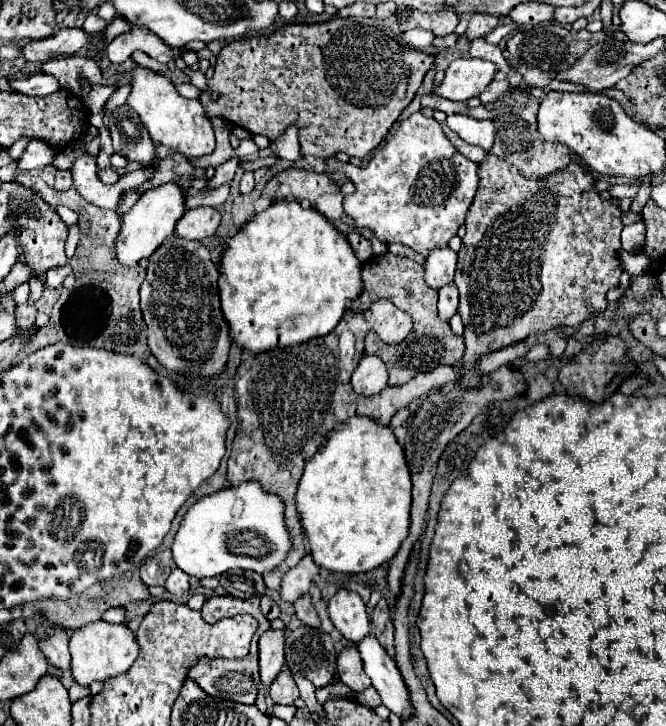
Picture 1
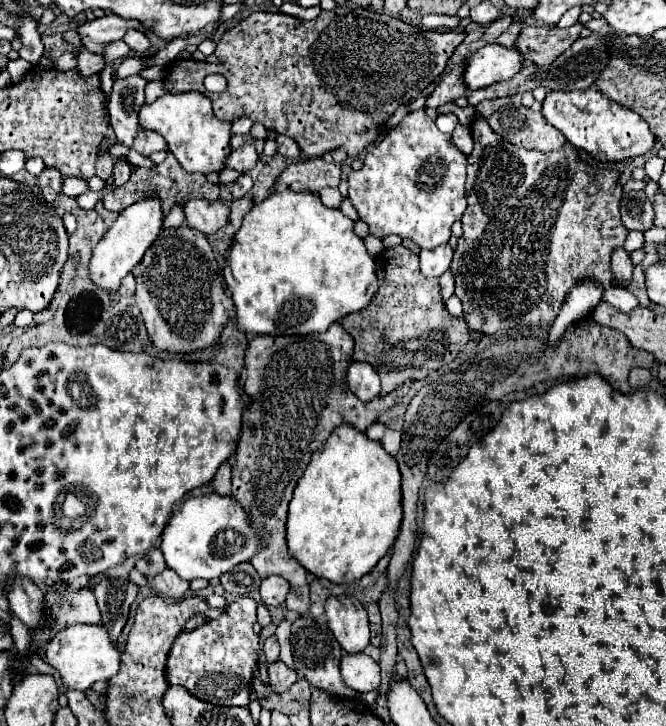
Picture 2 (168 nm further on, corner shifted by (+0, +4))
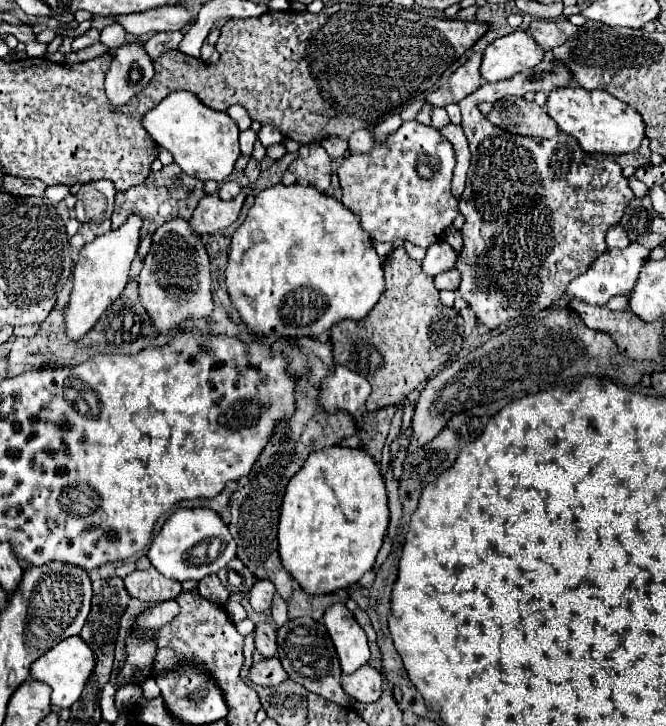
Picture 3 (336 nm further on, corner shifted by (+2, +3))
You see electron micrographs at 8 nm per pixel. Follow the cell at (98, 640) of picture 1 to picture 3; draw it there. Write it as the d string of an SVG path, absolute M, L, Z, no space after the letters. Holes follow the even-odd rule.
M69 637L67 641L61 641L53 649L49 649L49 653L41 655L31 665L31 679L41 681L41 683L45 683L53 689L51 691L51 703L53 705L71 707L79 699L79 695L83 691L83 685L87 683L93 667L95 667L95 655L89 649L89 645L85 641L81 641L79 637Z

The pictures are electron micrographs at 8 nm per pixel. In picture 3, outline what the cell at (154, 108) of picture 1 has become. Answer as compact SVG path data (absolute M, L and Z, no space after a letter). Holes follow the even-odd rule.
M175 91L167 95L155 109L151 109L143 117L143 125L153 137L153 141L159 147L167 149L173 155L175 163L187 175L197 177L201 181L213 179L217 183L223 183L231 175L235 161L241 155L237 141L237 123L225 111L213 111L211 107L205 107L189 91Z

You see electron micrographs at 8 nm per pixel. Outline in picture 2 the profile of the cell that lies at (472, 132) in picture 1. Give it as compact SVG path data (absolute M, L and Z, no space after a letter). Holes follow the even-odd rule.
M441 114L441 116L437 118L437 128L439 128L441 132L453 132L457 124L459 124L459 118L457 118L455 114Z

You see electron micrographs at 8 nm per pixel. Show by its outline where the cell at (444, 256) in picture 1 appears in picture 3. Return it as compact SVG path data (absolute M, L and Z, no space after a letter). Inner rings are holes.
M439 241L427 249L427 255L423 259L423 271L435 277L439 273L453 269L455 261L457 261L457 253L453 251L453 247L445 241Z

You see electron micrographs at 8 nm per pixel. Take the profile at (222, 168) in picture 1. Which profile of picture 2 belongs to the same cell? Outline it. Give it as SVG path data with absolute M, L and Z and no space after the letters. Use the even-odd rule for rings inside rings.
M245 144L239 150L231 152L231 156L225 160L225 168L237 168L249 172L257 162L257 152L253 144Z

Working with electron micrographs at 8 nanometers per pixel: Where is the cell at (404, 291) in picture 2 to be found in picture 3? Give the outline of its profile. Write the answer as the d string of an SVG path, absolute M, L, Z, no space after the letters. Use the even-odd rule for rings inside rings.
M397 247L385 259L383 269L387 287L381 301L359 323L349 319L335 323L331 327L331 345L335 363L365 375L371 383L371 395L367 399L369 411L387 405L397 407L379 465L384 477L391 463L391 443L401 433L403 401L417 389L419 383L427 381L431 373L445 367L451 357L461 351L463 319L455 309L445 307L439 301L439 291L433 285L433 277L427 277L421 263L413 261L403 247Z

